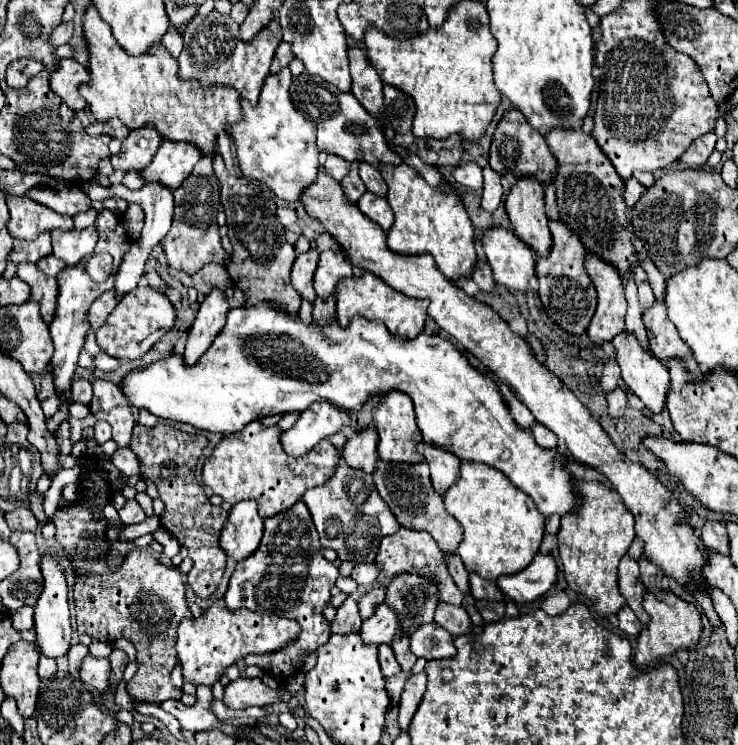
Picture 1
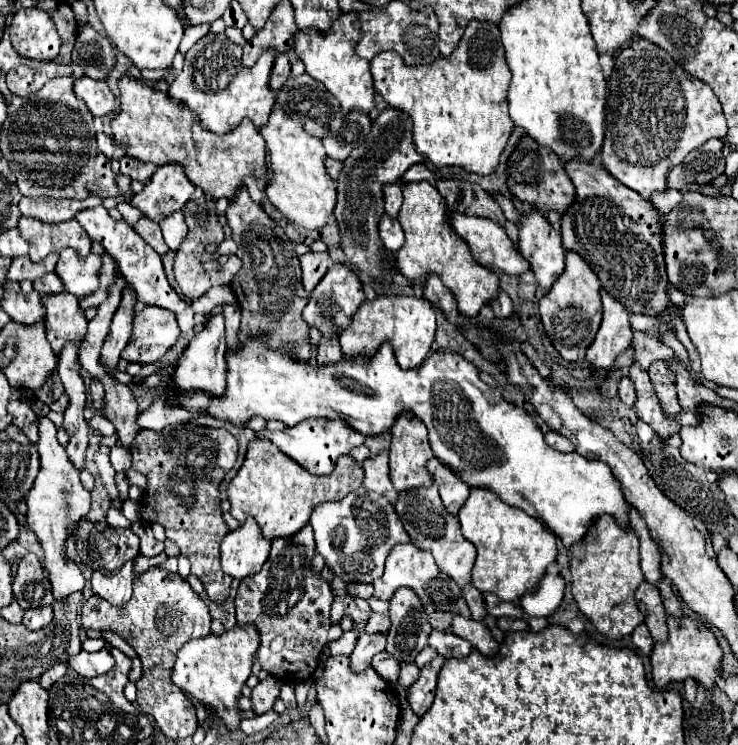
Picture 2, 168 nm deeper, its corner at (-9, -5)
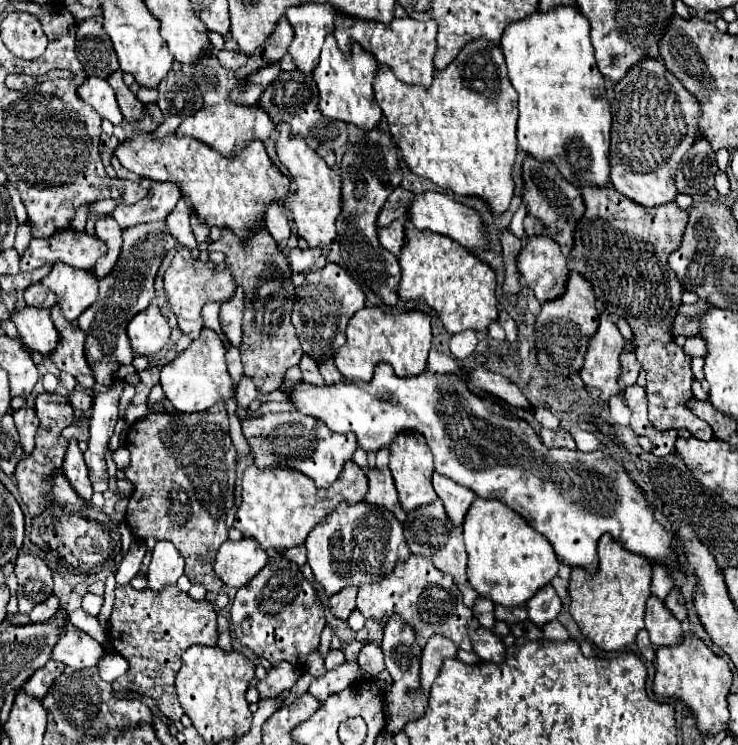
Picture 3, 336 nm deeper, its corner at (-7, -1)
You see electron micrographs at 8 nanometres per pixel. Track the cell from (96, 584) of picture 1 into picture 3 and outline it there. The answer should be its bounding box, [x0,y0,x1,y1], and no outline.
[110,586,218,722]

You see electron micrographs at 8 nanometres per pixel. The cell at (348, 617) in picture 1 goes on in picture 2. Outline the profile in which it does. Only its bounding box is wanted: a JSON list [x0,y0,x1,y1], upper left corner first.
[330,630,358,656]

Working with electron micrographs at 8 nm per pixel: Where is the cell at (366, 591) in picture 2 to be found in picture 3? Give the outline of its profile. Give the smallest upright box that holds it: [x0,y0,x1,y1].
[330,586,358,620]

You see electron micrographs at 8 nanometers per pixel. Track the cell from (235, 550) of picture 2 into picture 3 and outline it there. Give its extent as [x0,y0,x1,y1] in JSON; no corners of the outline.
[214,538,268,588]

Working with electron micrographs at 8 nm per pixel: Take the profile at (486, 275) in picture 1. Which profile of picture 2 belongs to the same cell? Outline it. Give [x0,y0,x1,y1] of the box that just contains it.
[490,292,514,318]

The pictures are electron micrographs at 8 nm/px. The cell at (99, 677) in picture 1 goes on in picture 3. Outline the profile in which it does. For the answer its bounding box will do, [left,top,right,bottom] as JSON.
[52,622,104,670]

